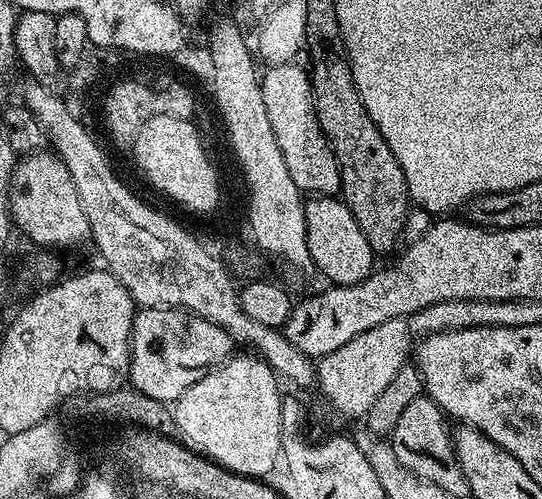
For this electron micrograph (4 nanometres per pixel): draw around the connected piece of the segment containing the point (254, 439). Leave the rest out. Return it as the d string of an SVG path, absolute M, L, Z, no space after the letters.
M236 353L227 359L222 366L207 371L207 375L197 384L185 388L181 396L173 403L178 437L184 446L202 454L204 458L211 459L226 470L235 474L246 474L248 478L262 479L275 466L275 461L280 461L285 427L283 425L284 399L279 398L280 379L277 377L270 364L258 356L250 353Z

